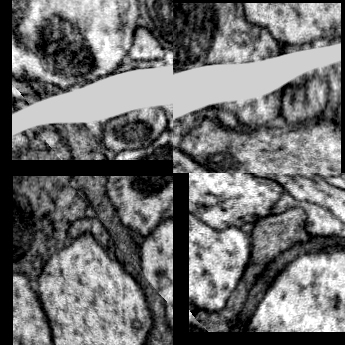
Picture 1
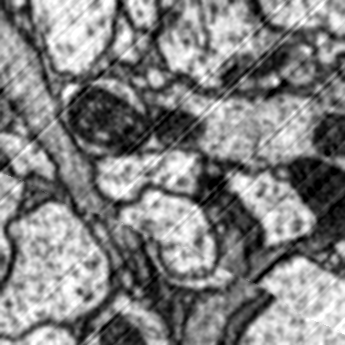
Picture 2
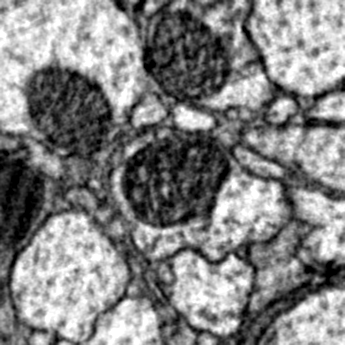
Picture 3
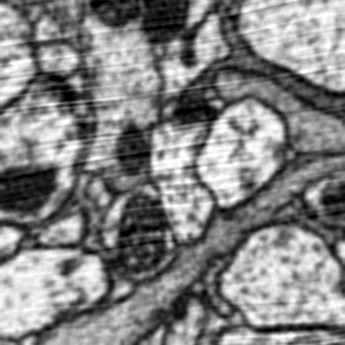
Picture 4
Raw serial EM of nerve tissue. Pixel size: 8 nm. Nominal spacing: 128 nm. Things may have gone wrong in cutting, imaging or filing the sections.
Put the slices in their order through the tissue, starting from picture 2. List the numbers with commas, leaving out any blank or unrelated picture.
2, 4, 1, 3

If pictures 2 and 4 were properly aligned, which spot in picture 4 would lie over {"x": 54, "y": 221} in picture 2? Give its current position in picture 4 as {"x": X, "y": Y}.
{"x": 241, "y": 293}

